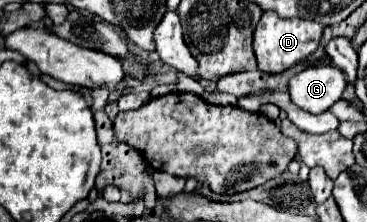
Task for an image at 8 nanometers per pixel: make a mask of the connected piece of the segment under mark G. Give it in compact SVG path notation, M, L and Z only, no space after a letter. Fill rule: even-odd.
M308 67L294 75L288 85L292 103L308 113L328 111L344 93L346 75L338 67Z

